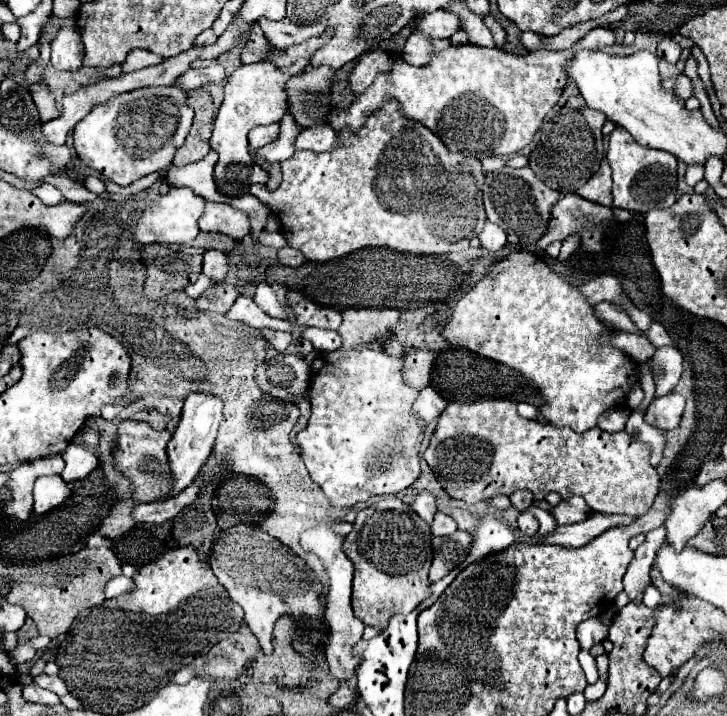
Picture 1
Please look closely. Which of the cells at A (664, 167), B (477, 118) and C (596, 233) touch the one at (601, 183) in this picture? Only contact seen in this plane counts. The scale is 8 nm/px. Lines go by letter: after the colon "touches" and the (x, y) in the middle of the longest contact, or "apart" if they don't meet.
A: touches (611, 181)
B: apart
C: touches (593, 201)

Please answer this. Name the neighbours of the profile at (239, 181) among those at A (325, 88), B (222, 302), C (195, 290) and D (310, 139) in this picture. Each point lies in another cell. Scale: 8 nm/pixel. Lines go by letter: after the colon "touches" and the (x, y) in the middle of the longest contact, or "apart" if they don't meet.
A: touches (285, 84)
B: apart
C: apart
D: apart

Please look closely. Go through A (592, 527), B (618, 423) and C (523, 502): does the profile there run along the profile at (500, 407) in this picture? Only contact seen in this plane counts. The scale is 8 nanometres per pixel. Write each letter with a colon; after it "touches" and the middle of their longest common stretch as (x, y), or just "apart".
A: touches (614, 513)
B: touches (609, 431)
C: touches (526, 490)

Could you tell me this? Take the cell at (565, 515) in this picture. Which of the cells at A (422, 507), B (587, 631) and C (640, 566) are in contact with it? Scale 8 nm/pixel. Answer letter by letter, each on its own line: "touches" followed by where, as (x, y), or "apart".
A: apart
B: apart
C: apart

